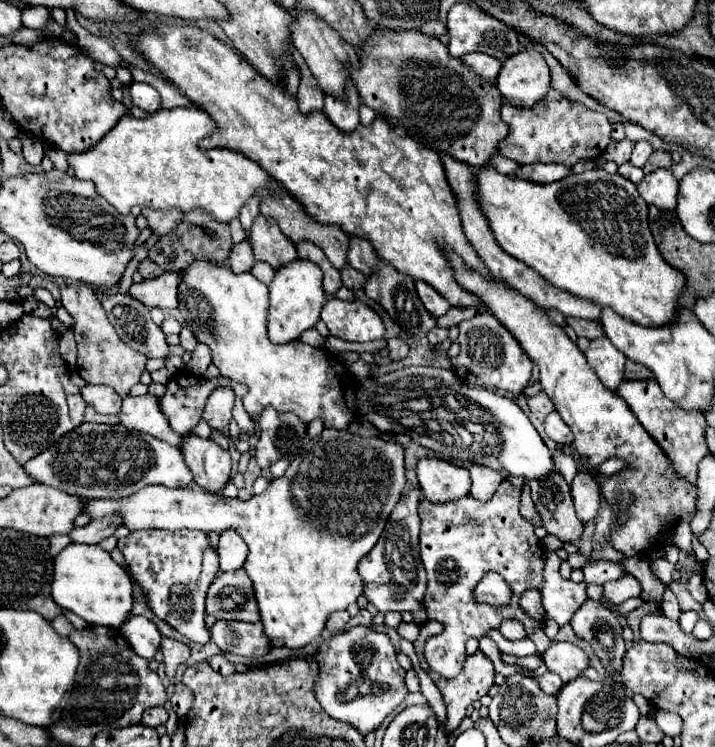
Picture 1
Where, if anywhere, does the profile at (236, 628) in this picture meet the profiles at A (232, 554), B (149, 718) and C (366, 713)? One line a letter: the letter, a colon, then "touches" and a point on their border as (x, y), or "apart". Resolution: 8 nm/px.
A: apart
B: apart
C: apart

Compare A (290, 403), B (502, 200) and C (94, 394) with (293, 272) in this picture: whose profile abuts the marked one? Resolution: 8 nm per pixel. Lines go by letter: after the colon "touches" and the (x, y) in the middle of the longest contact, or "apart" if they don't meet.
A: touches (267, 323)
B: apart
C: apart

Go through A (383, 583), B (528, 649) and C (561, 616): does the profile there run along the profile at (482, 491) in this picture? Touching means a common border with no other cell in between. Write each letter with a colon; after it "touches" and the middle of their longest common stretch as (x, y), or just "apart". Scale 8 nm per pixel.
A: apart
B: apart
C: apart

